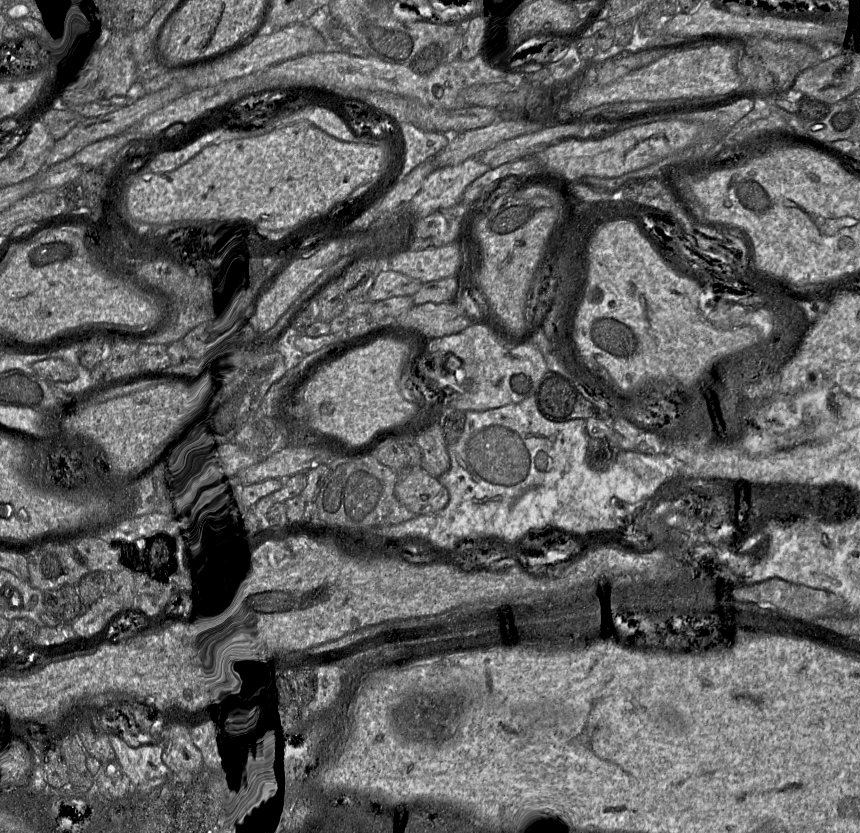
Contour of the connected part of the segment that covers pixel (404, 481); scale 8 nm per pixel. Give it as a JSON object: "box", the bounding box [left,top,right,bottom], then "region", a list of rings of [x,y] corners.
{"box":[395,467,449,516],"region":[[[421,467],[406,468],[399,472],[395,496],[416,516],[441,511],[449,502],[448,490],[438,478],[430,476]]]}

